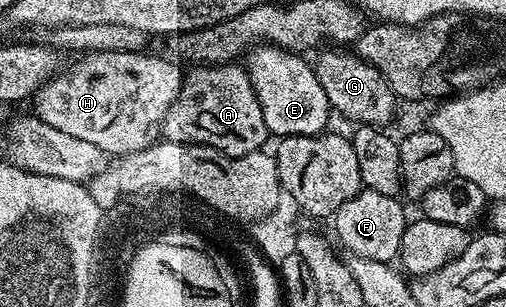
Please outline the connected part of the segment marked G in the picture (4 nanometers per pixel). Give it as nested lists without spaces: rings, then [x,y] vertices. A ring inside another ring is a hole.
[[[329,47],[321,52],[325,51],[326,53],[319,54],[317,61],[315,60],[315,68],[319,83],[327,94],[330,110],[336,116],[338,113],[339,116],[353,121],[354,126],[389,127],[397,113],[399,98],[394,95],[392,87],[382,79],[381,72],[357,56],[356,52],[342,51],[337,47]]]

